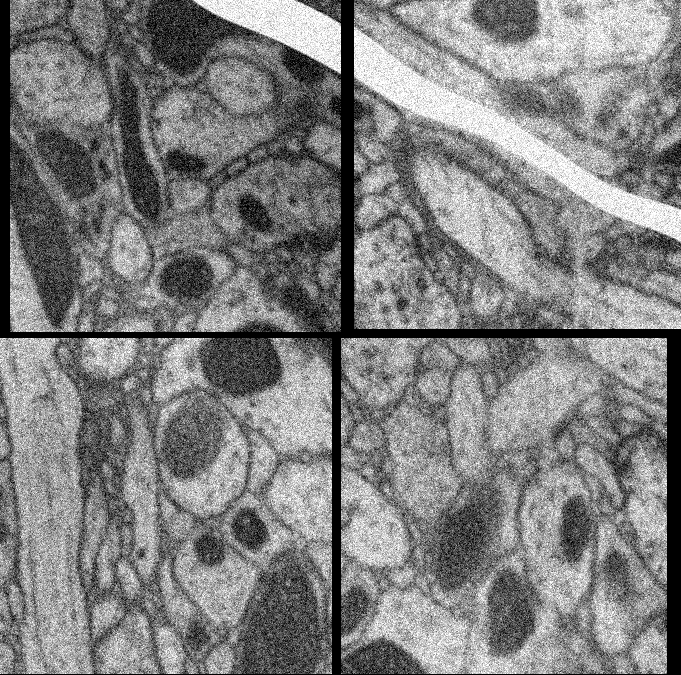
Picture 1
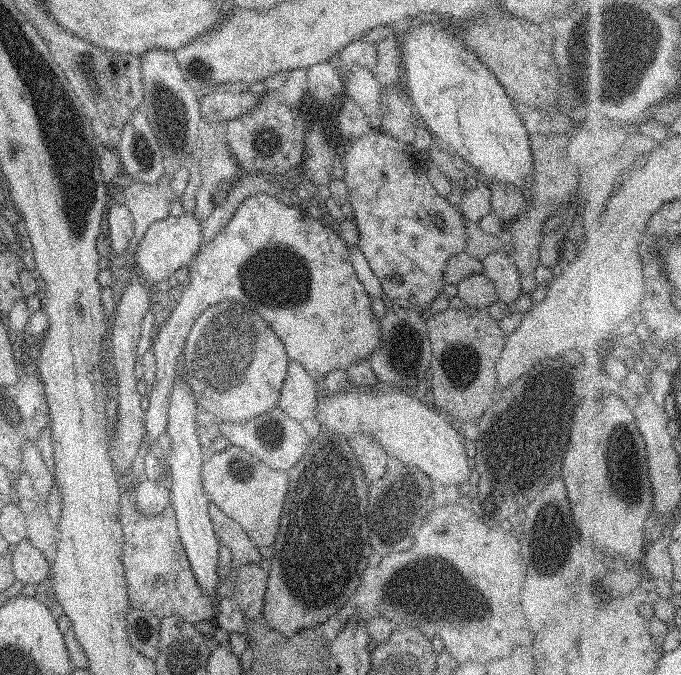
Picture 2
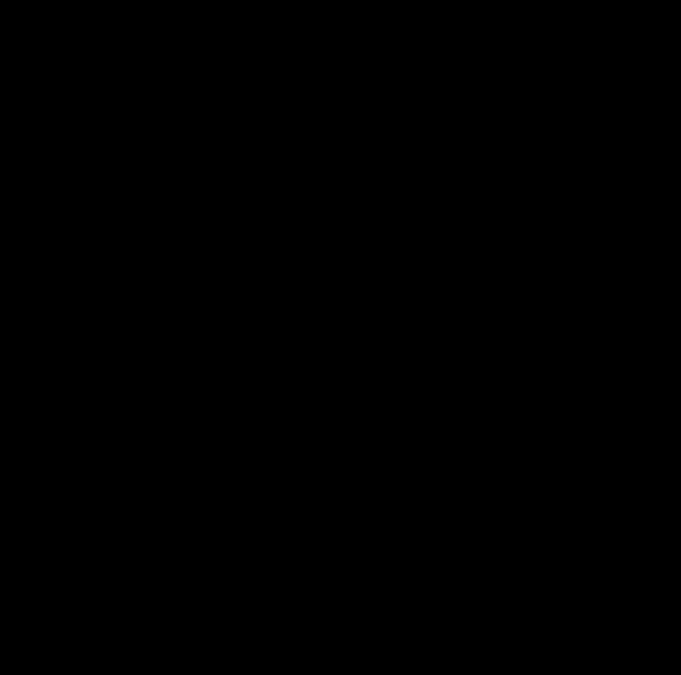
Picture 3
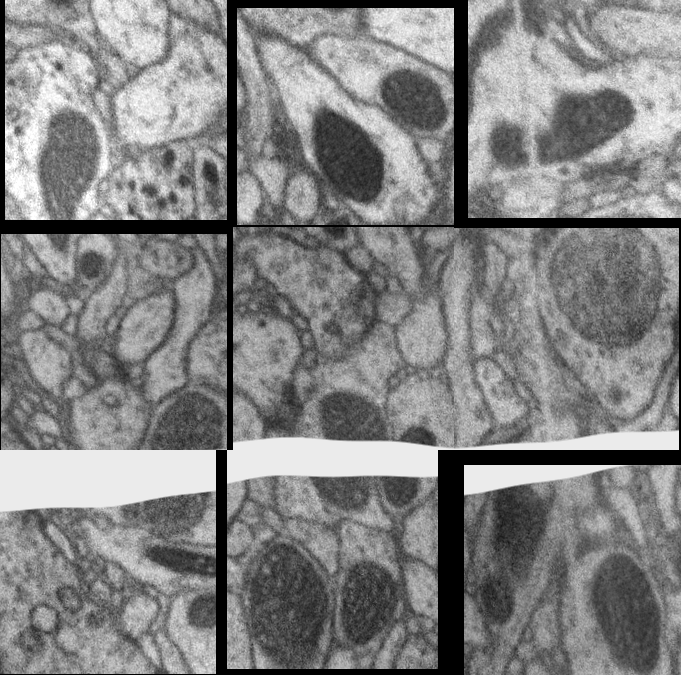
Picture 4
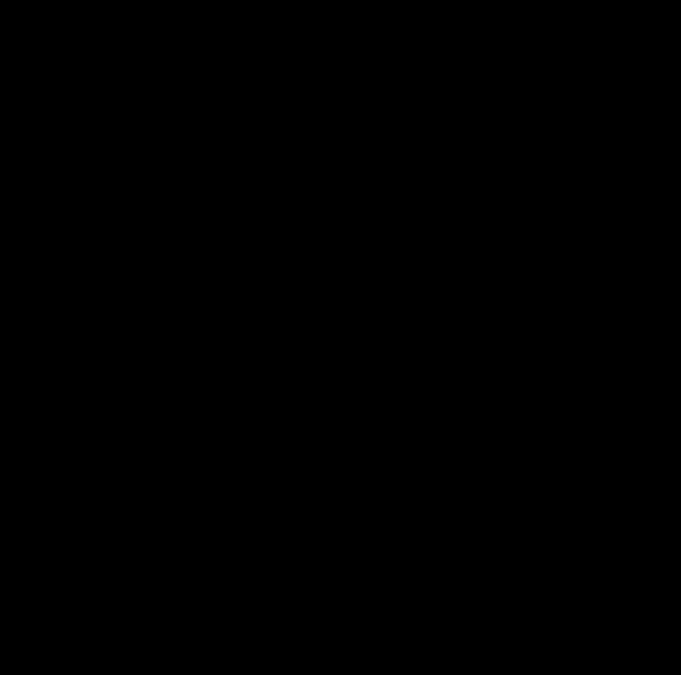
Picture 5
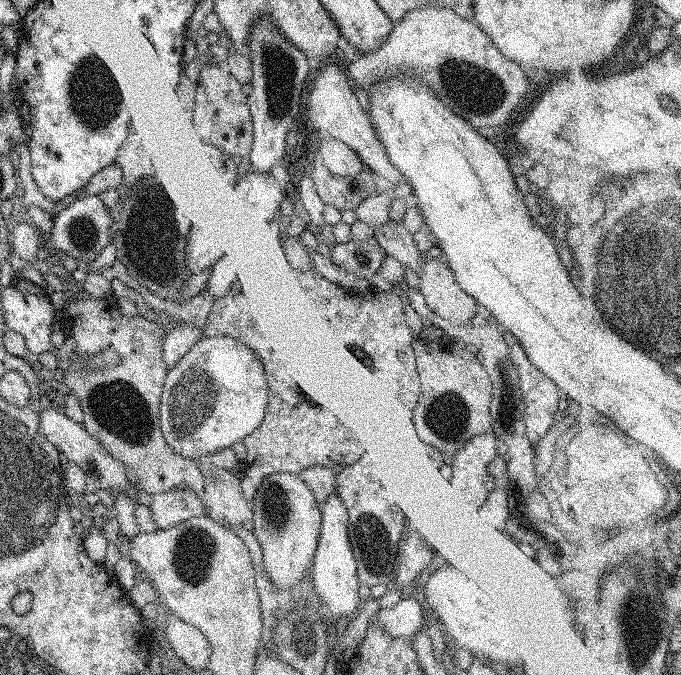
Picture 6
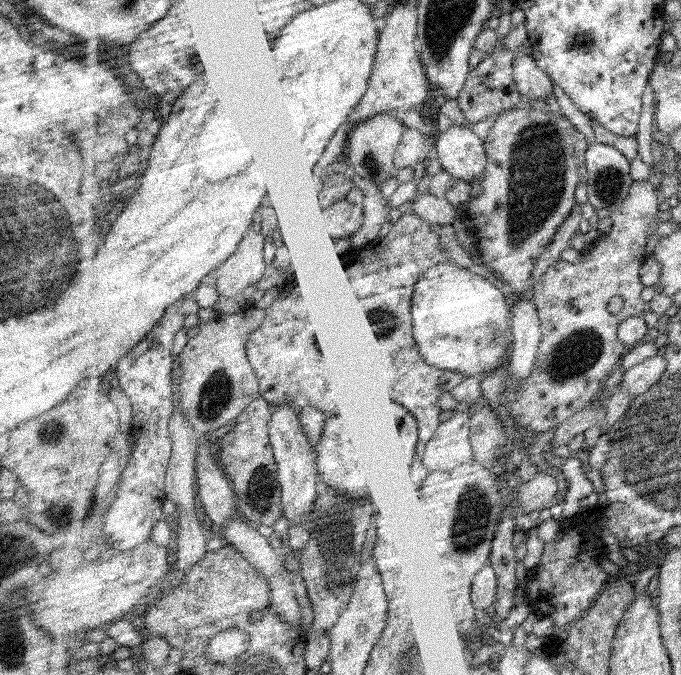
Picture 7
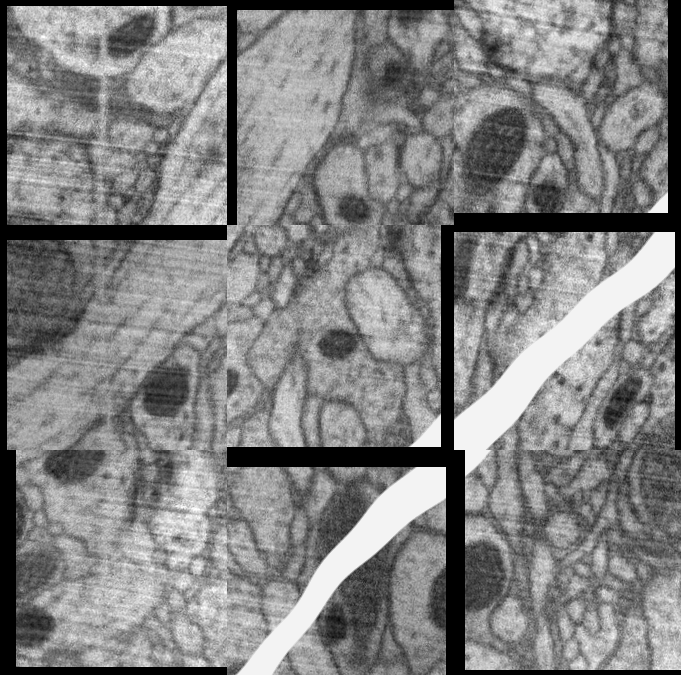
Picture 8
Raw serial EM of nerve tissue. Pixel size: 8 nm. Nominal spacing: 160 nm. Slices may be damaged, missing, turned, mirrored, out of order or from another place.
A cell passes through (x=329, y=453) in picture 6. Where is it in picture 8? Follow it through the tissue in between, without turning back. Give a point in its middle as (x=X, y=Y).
(x=314, y=324)

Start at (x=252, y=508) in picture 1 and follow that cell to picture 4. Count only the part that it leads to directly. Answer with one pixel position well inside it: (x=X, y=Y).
(x=175, y=568)

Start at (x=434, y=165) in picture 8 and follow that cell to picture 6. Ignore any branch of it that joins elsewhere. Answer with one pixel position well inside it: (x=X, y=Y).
(x=255, y=201)

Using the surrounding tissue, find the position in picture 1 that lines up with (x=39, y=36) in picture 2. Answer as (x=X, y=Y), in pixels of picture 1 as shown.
(x=20, y=117)

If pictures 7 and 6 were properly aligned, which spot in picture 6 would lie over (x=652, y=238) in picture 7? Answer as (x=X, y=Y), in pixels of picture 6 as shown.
(x=40, y=291)

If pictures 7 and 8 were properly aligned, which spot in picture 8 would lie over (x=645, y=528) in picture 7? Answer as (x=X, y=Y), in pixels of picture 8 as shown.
(x=668, y=569)

